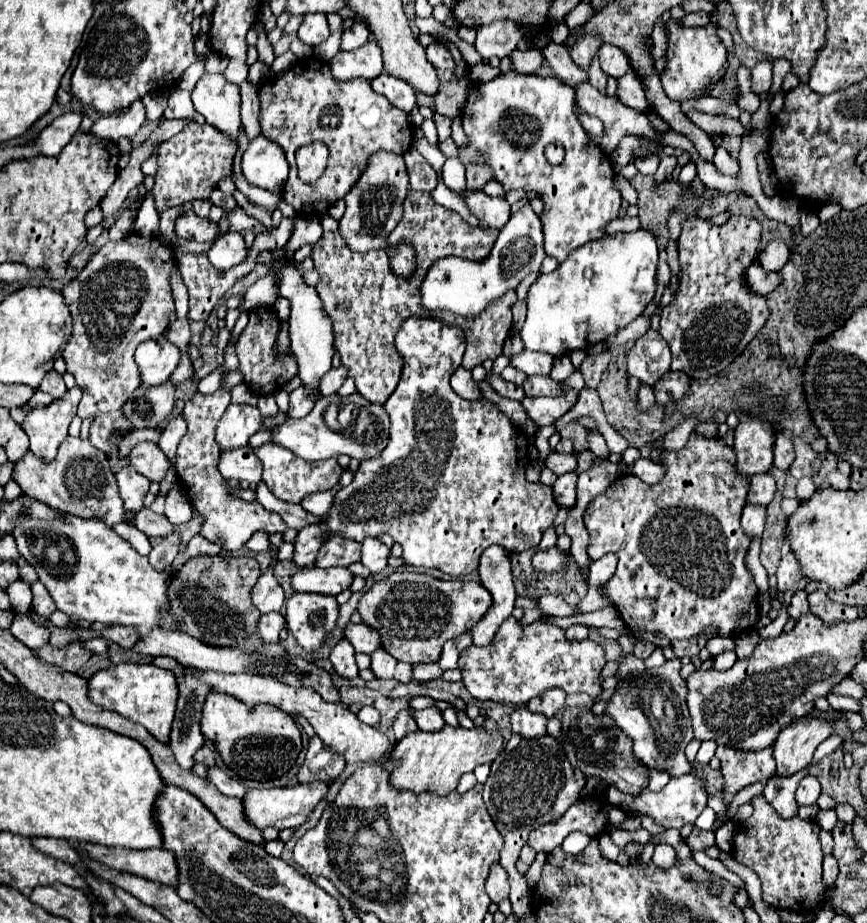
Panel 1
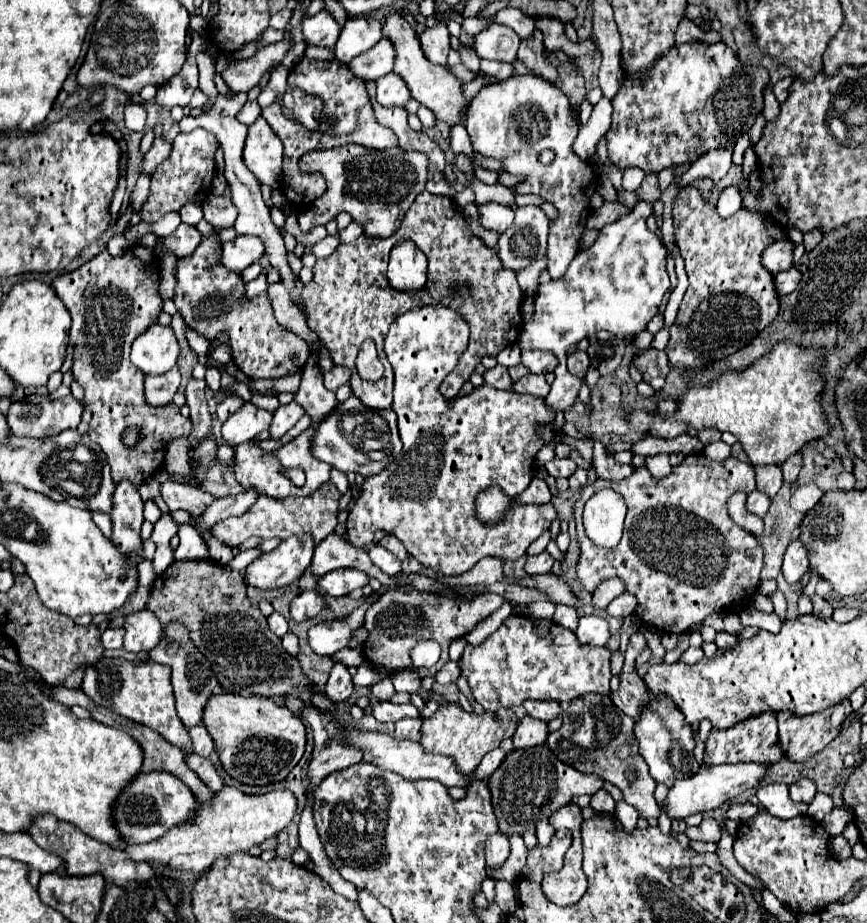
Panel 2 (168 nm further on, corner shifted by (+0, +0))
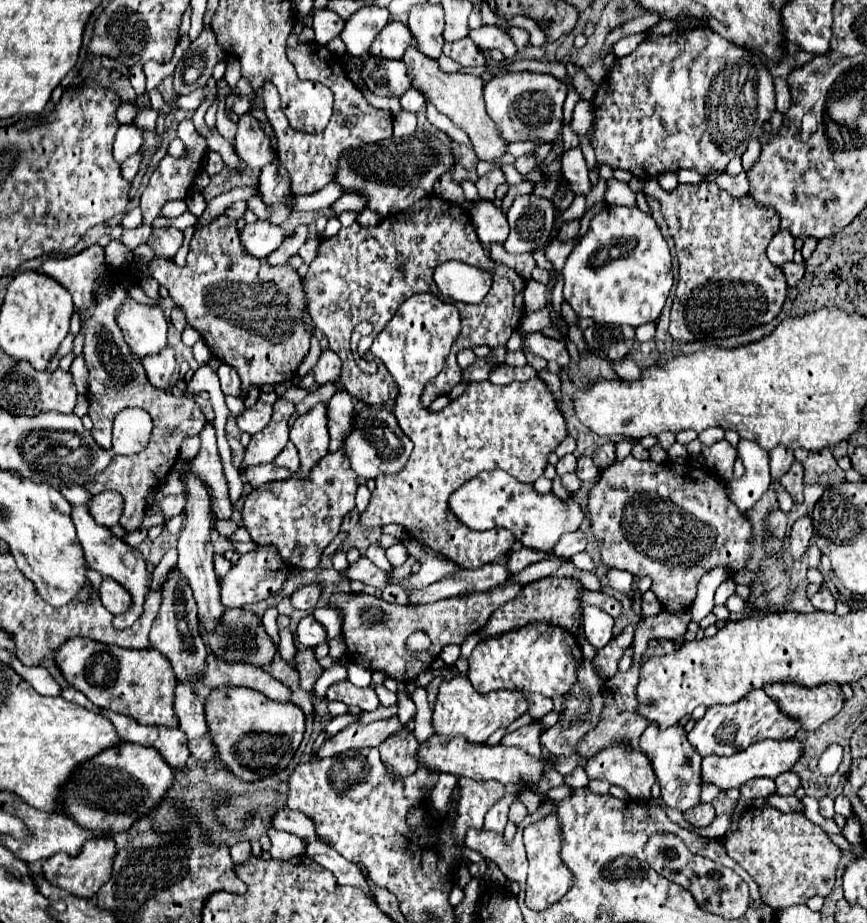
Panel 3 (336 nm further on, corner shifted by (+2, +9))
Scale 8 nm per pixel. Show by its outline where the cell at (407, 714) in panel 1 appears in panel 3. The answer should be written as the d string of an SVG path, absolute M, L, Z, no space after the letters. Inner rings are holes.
M401 727L401 733L393 733L393 737L387 737L379 745L379 751L385 765L389 765L399 777L405 777L419 767L419 763L415 761L417 747L419 743L415 735L407 727Z

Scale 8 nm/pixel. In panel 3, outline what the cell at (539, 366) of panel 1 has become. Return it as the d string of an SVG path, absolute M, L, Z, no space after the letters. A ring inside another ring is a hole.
M539 331L523 333L521 339L523 339L525 349L531 355L541 357L545 361L555 361L561 367L565 367L569 363L569 353L567 353L567 349L565 349L565 345L561 341L557 341L553 337L547 337L547 335L539 333Z

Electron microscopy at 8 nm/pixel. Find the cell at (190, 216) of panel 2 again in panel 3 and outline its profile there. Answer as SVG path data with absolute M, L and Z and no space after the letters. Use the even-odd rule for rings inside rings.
M181 199L181 201L167 201L165 203L165 207L163 207L163 215L165 217L179 217L179 215L183 215L187 211L187 203Z

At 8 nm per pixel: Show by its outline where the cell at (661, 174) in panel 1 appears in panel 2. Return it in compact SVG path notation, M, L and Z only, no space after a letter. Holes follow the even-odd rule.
M639 202L637 208L629 214L625 214L623 218L619 218L613 224L607 224L599 230L599 236L595 240L593 246L589 246L587 250L579 252L575 256L575 262L571 262L567 274L563 276L563 280L559 282L549 282L539 286L537 296L535 296L535 314L531 322L525 322L523 332L519 334L519 346L527 348L527 346L535 346L537 350L549 350L559 358L559 366L555 368L555 380L551 384L551 392L547 394L545 402L551 410L571 410L577 394L579 394L579 386L582 380L575 378L567 370L567 348L575 346L579 340L593 336L601 330L607 330L611 334L637 334L643 332L647 322L659 312L659 306L663 302L665 292L669 290L669 276L667 276L667 250L661 244L659 236L655 232L649 232L645 218L653 214L653 208L645 202Z

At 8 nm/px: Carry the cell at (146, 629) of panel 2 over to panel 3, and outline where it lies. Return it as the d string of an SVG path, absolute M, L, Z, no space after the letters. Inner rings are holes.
M109 577L103 579L103 583L99 587L99 597L101 597L103 607L109 609L113 615L127 613L127 609L131 609L131 605L133 605L133 599L129 597L129 591Z

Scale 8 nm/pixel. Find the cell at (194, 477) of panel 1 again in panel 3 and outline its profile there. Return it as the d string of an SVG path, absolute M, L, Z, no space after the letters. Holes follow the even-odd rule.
M339 449L337 453L329 453L325 455L311 471L309 479L299 481L299 479L285 479L285 481L273 481L269 485L257 487L253 489L247 499L245 505L241 509L241 517L243 517L243 527L251 533L253 541L257 545L265 545L271 543L279 549L281 557L297 567L297 569L315 569L321 561L323 549L337 537L339 533L339 525L341 519L345 517L347 511L351 511L355 507L355 491L357 491L357 473L353 473L347 457L343 455L343 451Z

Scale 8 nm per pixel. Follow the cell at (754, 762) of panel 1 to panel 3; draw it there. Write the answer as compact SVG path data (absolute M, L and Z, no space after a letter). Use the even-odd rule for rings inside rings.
M761 689L751 691L749 695L743 697L743 701L733 703L733 705L715 705L711 707L703 719L695 723L695 727L689 731L689 743L695 747L695 751L701 757L707 755L733 755L737 751L747 749L749 745L765 739L791 739L799 731L799 723L793 721L791 717L783 715L777 703Z

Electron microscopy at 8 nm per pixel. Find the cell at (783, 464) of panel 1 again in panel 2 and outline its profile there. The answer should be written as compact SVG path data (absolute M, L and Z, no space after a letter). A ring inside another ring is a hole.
M791 456L783 466L783 474L785 474L785 482L789 484L795 484L797 482L797 476L799 476L799 470L801 470L801 456Z

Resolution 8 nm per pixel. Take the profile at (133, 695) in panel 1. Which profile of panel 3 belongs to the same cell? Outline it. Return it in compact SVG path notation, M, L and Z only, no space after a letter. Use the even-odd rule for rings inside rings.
M77 637L67 641L55 655L63 677L77 691L85 693L97 707L131 715L143 725L178 727L173 711L175 674L165 657L155 649L123 649Z

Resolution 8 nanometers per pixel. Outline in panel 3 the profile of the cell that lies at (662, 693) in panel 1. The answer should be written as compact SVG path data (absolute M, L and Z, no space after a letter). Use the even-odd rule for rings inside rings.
M649 725L643 735L639 737L639 749L645 753L653 765L653 771L657 775L657 781L661 785L661 799L677 809L677 811L687 811L699 803L699 793L701 793L701 757L699 753L689 745L687 741L687 731L683 725L673 725L671 729L661 731L657 725Z

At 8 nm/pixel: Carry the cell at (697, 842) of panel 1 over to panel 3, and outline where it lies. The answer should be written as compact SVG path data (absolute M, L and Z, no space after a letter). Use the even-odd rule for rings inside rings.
M699 803L693 809L685 811L685 819L693 827L707 827L715 819L715 809L713 809L711 803Z

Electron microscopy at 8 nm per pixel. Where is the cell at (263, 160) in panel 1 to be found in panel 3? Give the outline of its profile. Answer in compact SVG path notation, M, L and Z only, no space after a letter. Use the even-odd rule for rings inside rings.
M245 113L239 117L235 151L239 159L251 169L263 169L265 165L277 159L277 153L271 147L269 135L263 131L261 121L257 121L251 113Z

